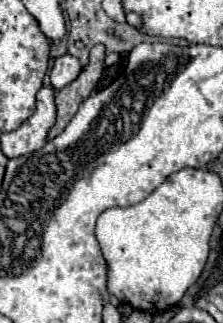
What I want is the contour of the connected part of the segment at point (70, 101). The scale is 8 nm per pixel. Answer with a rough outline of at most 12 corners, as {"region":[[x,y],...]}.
{"region":[[104,46],[90,50],[90,64],[56,92],[54,140],[96,88],[104,70]]}

